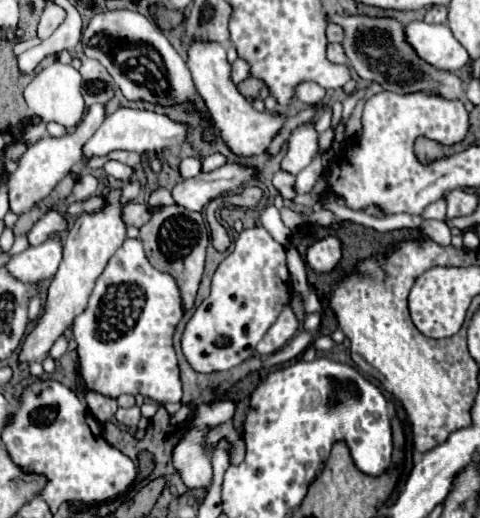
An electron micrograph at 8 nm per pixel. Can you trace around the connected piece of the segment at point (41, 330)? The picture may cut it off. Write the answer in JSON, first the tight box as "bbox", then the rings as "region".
{"bbox":[21,188,125,362],"region":[[[109,188],[103,194],[103,208],[99,212],[91,214],[79,214],[73,228],[69,230],[65,238],[65,248],[63,248],[63,262],[53,276],[53,282],[47,292],[47,308],[45,314],[37,320],[35,328],[27,336],[23,350],[21,350],[21,362],[41,362],[53,342],[65,332],[65,328],[71,326],[73,316],[77,312],[85,310],[85,304],[91,296],[95,280],[101,276],[103,268],[107,266],[109,258],[115,254],[115,250],[123,244],[125,240],[125,222],[123,222],[123,206],[121,206],[121,190]]]}

